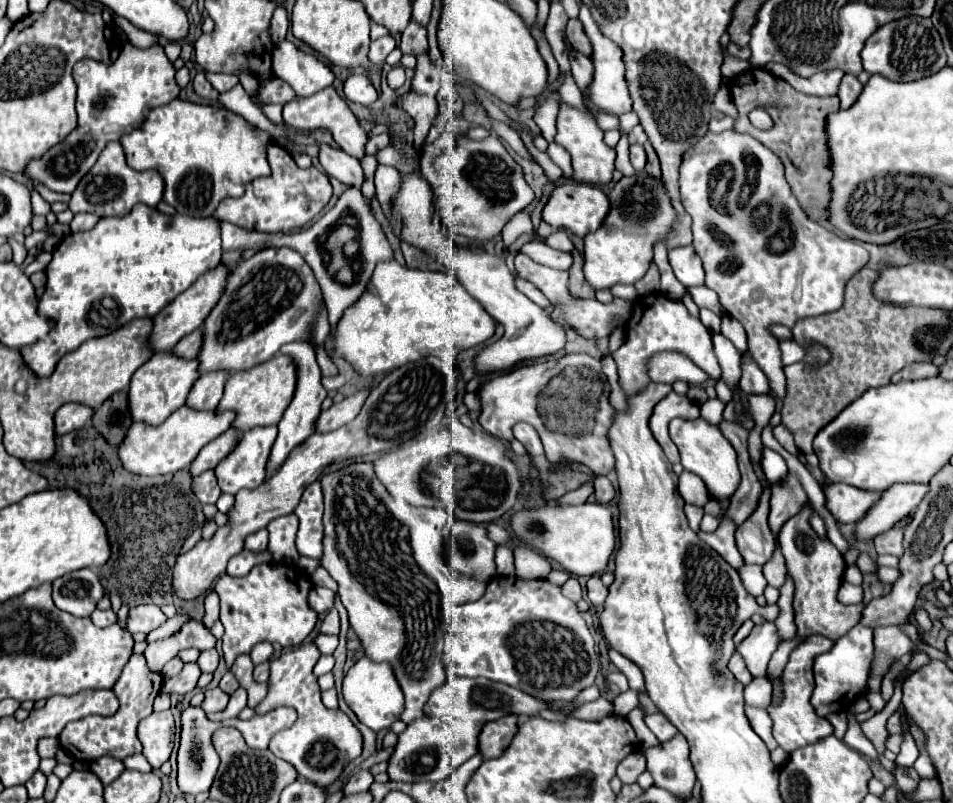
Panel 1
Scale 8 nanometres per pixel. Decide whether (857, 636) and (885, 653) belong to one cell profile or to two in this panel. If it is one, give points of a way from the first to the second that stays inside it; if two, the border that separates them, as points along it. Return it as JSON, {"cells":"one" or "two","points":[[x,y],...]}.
{"cells":"two","points":[[866,694],[865,692],[867,680],[869,679],[871,673],[871,664],[874,658],[875,651],[875,645],[873,642],[873,630]]}

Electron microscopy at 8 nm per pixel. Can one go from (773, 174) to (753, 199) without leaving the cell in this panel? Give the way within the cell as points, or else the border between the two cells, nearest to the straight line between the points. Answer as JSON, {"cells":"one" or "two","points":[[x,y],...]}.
{"cells":"one","points":[[762,188]]}

